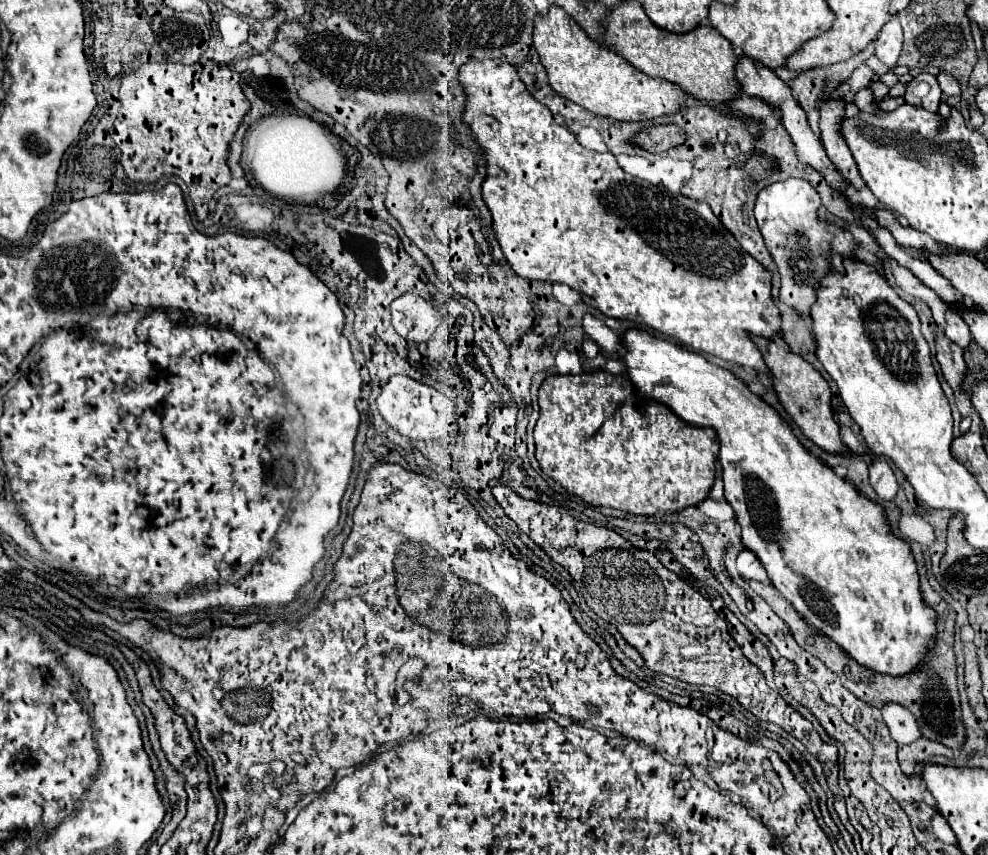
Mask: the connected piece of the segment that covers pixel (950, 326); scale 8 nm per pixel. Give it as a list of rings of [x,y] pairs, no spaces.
[[[948,308],[946,310],[946,336],[956,342],[960,348],[968,348],[970,344],[970,330],[968,324],[960,318],[960,314],[956,314],[956,310]]]

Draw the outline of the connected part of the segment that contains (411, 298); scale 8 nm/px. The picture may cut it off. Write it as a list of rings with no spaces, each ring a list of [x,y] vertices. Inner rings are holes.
[[[402,294],[390,306],[396,332],[410,342],[424,342],[436,332],[442,322],[440,312],[416,294]]]

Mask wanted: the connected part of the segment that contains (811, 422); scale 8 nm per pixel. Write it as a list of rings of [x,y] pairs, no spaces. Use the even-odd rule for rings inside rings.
[[[758,336],[758,338],[754,338],[754,342],[760,348],[766,366],[772,370],[772,376],[774,376],[772,382],[774,382],[774,390],[778,394],[780,404],[794,418],[794,422],[800,426],[802,434],[828,454],[850,456],[850,450],[846,448],[846,444],[840,436],[840,426],[838,426],[838,422],[834,420],[834,414],[832,414],[832,406],[830,406],[832,392],[830,392],[828,382],[806,360],[802,360],[794,352],[784,350],[774,340]]]

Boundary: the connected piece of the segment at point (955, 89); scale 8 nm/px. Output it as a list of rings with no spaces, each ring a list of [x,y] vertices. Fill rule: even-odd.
[[[940,72],[940,74],[936,76],[936,80],[938,80],[938,84],[940,84],[940,88],[942,88],[944,94],[948,94],[948,96],[958,96],[958,94],[960,94],[960,86],[958,86],[956,78],[952,78],[952,74]]]

